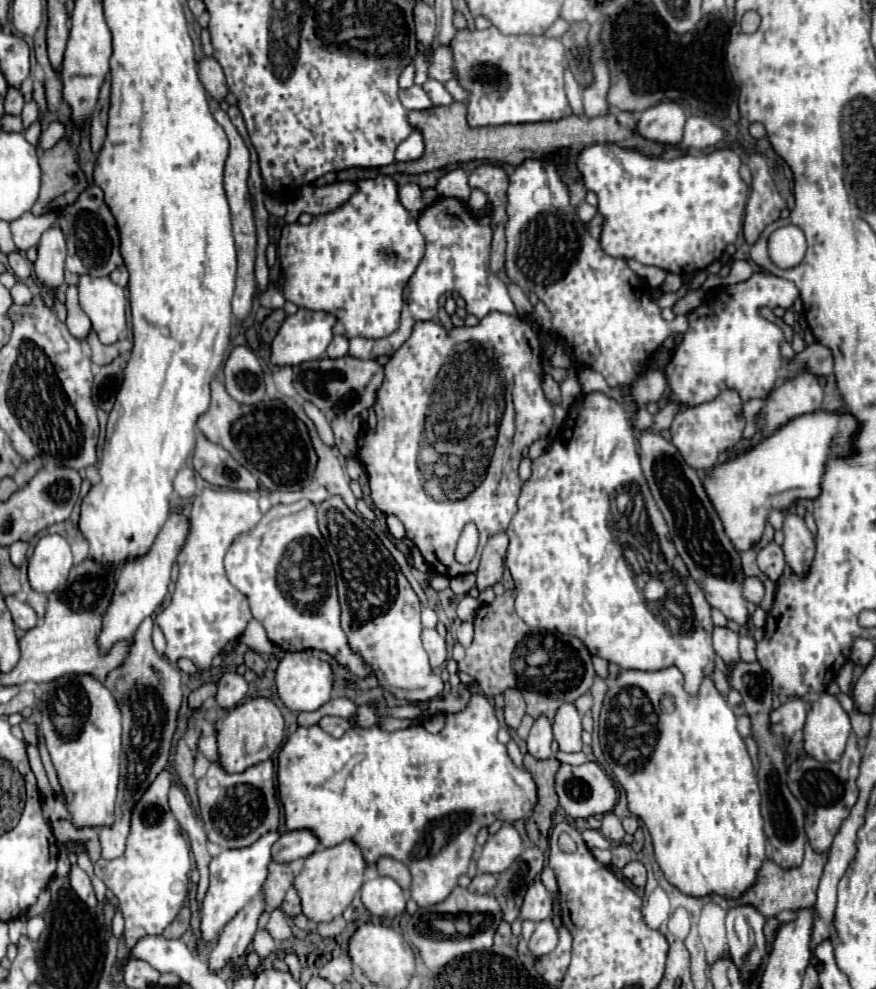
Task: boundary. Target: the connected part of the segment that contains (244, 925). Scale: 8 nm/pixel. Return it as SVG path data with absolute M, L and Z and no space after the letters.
M258 894L226 924L226 928L222 930L222 934L218 936L216 944L210 950L208 956L210 972L226 968L230 962L236 962L246 952L246 948L252 944L258 918L264 908L266 908L264 898L262 894Z

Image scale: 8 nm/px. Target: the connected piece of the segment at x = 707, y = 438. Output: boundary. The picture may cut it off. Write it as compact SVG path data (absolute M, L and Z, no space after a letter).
M734 390L722 392L716 400L706 402L702 406L688 408L684 412L678 412L672 422L672 444L678 448L686 464L690 464L694 470L708 470L716 464L718 456L732 448L742 438L744 430L744 416L742 416L742 400Z

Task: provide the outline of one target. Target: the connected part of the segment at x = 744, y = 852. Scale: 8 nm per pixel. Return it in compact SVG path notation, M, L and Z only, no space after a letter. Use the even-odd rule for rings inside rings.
M678 668L658 672L622 670L610 686L600 714L602 752L614 778L626 792L628 810L648 828L656 862L666 880L686 896L718 894L740 898L756 884L758 870L766 860L766 836L762 832L754 766L736 730L736 716L714 682L704 678L698 696L690 696L682 688L682 682ZM634 690L640 690L642 698L636 698Z

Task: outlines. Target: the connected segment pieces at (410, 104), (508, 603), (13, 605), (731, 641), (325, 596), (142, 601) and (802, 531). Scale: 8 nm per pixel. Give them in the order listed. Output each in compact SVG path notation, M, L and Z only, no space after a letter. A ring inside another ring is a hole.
M416 84L410 86L410 88L406 88L406 90L400 90L398 98L400 98L400 102L402 102L402 106L406 110L426 110L426 108L434 106L430 102L428 94L420 86L416 86Z
M506 590L492 604L480 606L480 610L474 618L474 642L466 648L466 658L462 662L458 662L458 670L474 676L478 680L484 696L488 696L488 698L502 694L506 688L514 688L516 674L512 668L512 654L514 654L516 644L524 636L526 636L526 624L514 612L514 590ZM496 614L498 614L498 626L496 626Z
M6 596L6 604L8 604L10 614L12 614L12 618L14 618L14 624L16 624L18 628L30 630L30 628L36 626L38 616L36 616L36 612L34 612L32 606L28 606L26 602L16 600L14 596Z
M714 628L714 650L724 660L728 668L732 668L736 662L740 662L740 650L738 650L738 634L734 634L728 628Z
M298 502L306 504L302 510L288 514L288 516L278 516L274 510L270 516L262 522L258 522L250 532L244 532L234 538L230 544L226 556L224 556L224 568L226 576L236 586L250 602L252 616L262 622L262 626L268 632L268 638L272 644L278 644L286 652L296 652L296 650L322 650L336 658L340 666L344 666L348 672L356 674L358 678L368 678L372 676L372 666L364 662L364 658L350 648L348 636L340 626L340 602L338 602L338 592L336 592L336 576L332 568L332 560L326 552L324 538L318 530L316 522L316 508L312 502Z
M170 512L164 528L160 530L158 538L154 540L150 552L142 558L136 558L134 562L126 562L118 570L114 596L112 596L108 608L106 608L106 614L102 618L102 630L96 638L98 650L102 654L106 654L116 642L130 640L134 636L134 630L140 626L140 622L146 616L152 616L156 612L156 608L162 604L162 600L166 596L166 590L168 590L168 584L170 584L172 564L176 562L178 550L182 548L182 542L186 540L188 530L190 530L190 524L184 524L182 516L178 512Z
M796 514L784 516L784 556L788 566L796 576L806 576L810 570L810 564L814 560L814 536L806 528L804 520Z

